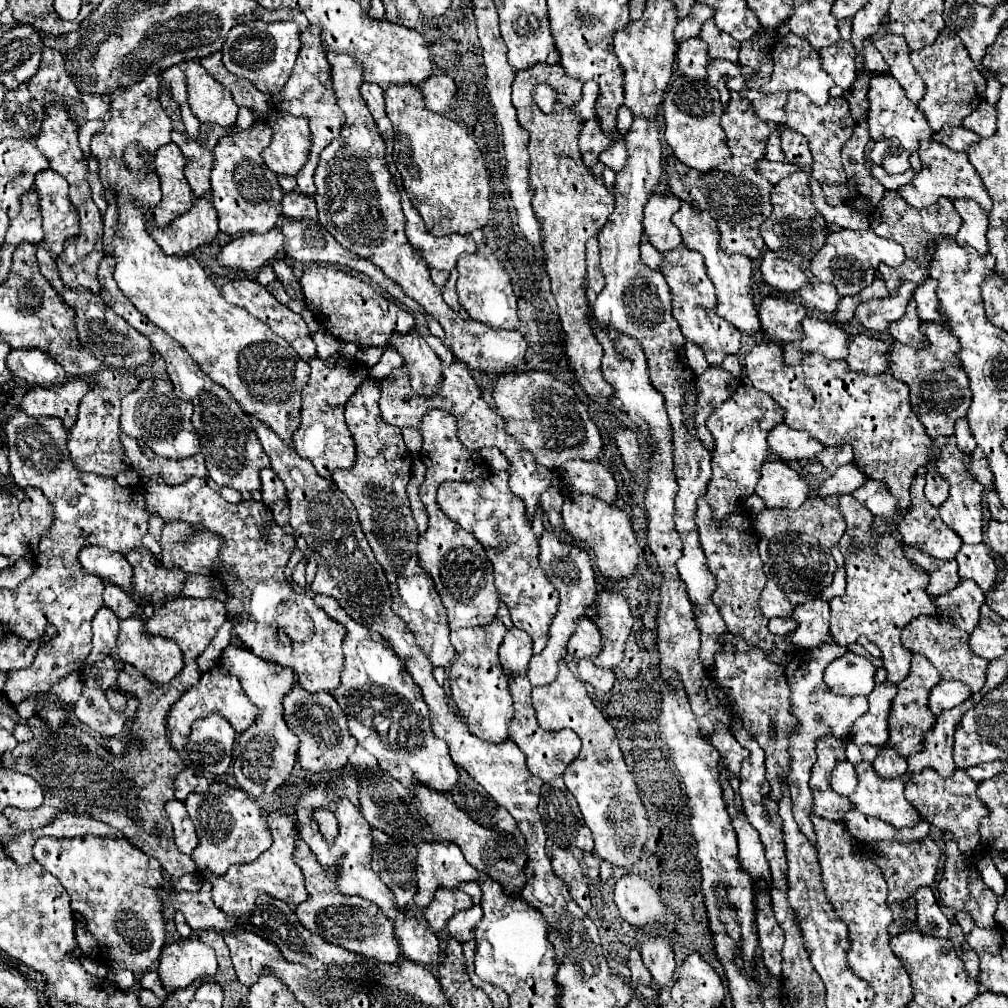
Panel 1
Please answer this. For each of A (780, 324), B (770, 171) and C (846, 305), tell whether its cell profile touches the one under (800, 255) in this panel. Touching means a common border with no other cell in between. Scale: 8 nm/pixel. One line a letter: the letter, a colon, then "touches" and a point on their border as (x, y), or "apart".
A: apart
B: touches (785, 176)
C: apart

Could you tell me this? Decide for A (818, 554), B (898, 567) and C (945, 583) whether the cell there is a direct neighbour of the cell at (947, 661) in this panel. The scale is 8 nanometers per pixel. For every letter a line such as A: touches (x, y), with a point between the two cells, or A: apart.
A: apart
B: touches (906, 625)
C: apart

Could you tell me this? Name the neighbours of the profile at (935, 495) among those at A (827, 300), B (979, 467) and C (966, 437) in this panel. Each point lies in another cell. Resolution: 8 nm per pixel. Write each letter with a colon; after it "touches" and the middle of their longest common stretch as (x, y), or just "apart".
A: apart
B: apart
C: apart

